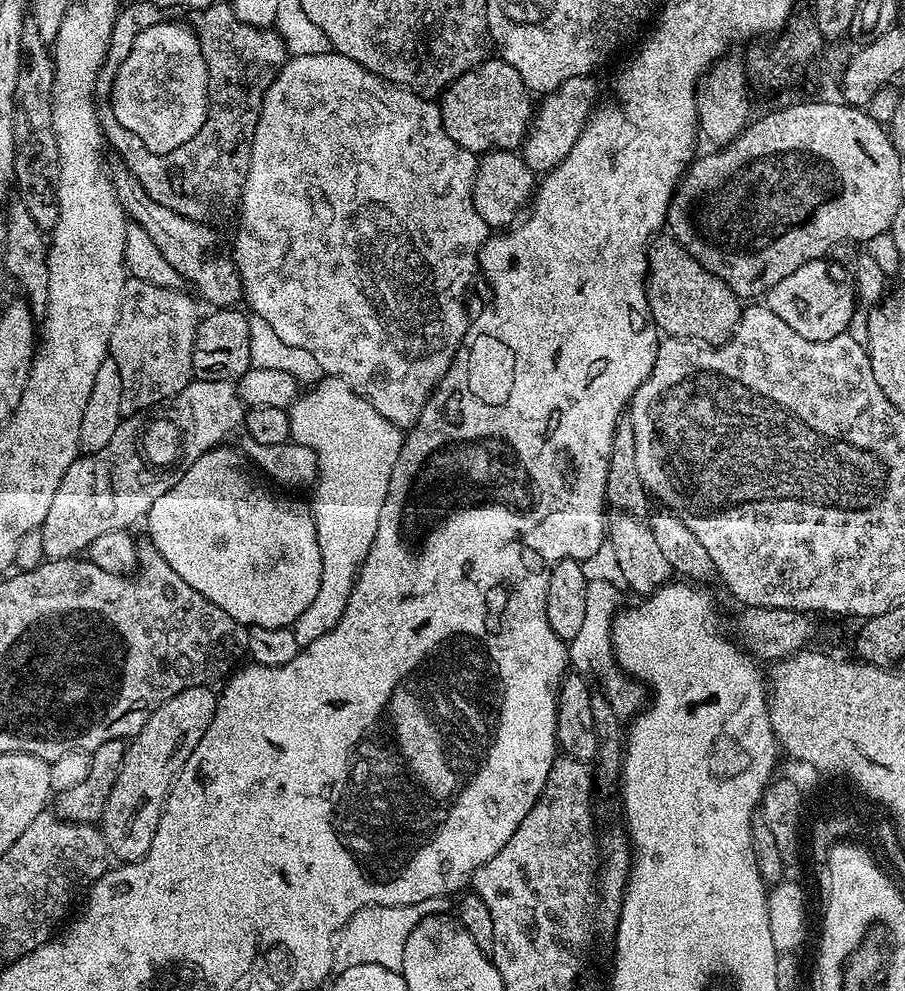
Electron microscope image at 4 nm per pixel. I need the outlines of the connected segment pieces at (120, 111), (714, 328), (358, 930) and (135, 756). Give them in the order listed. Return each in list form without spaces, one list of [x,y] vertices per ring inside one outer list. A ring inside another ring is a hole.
[[[161,20],[135,36],[130,54],[117,65],[114,81],[110,86],[112,114],[116,124],[134,134],[144,148],[164,156],[178,146],[185,145],[198,134],[208,117],[208,64],[205,62],[203,44],[192,29],[176,22]]]
[[[660,234],[655,237],[648,245],[648,279],[646,281],[648,286],[648,305],[652,311],[652,320],[657,326],[657,329],[661,333],[667,334],[668,336],[680,336],[683,340],[700,340],[703,344],[715,344],[717,346],[723,346],[732,339],[735,331],[740,326],[742,319],[742,300],[736,296],[735,290],[731,288],[722,278],[715,276],[706,270],[695,260],[694,257],[684,249],[677,240],[672,239],[671,235]]]
[[[426,899],[424,902],[403,906],[372,906],[356,911],[336,937],[332,948],[332,970],[340,975],[351,966],[378,965],[399,971],[410,931],[424,917],[437,915],[442,906],[441,899]]]
[[[211,687],[187,688],[170,698],[148,716],[146,726],[131,737],[124,752],[124,764],[114,782],[114,790],[106,802],[102,817],[102,831],[106,846],[117,861],[141,860],[154,842],[164,802],[176,776],[186,766],[194,746],[202,742],[202,734],[210,726],[216,713],[217,693]]]

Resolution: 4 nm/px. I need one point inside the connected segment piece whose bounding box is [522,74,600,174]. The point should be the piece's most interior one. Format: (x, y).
(557, 123)

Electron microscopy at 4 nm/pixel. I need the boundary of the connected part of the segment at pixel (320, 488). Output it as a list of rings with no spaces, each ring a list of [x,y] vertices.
[[[325,375],[315,386],[298,395],[288,416],[291,439],[313,448],[318,465],[316,501],[311,501],[310,507],[316,516],[318,546],[322,550],[322,582],[318,594],[314,594],[314,602],[306,606],[294,625],[298,642],[303,646],[322,638],[346,610],[360,565],[378,534],[388,483],[404,445],[405,433],[340,376]]]

